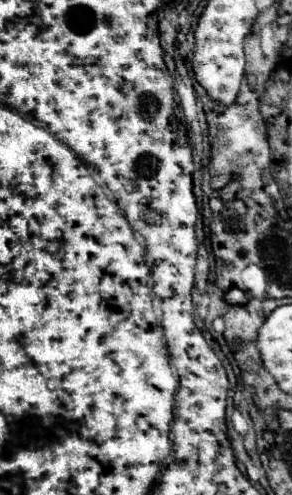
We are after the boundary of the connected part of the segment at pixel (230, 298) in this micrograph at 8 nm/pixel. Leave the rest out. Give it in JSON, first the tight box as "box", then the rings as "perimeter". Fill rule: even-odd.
{"box":[223,285,249,305],"perimeter":[[[231,285],[227,291],[225,291],[225,297],[223,297],[229,305],[245,305],[249,299],[247,299],[247,293],[243,289],[239,289],[237,285]]]}

